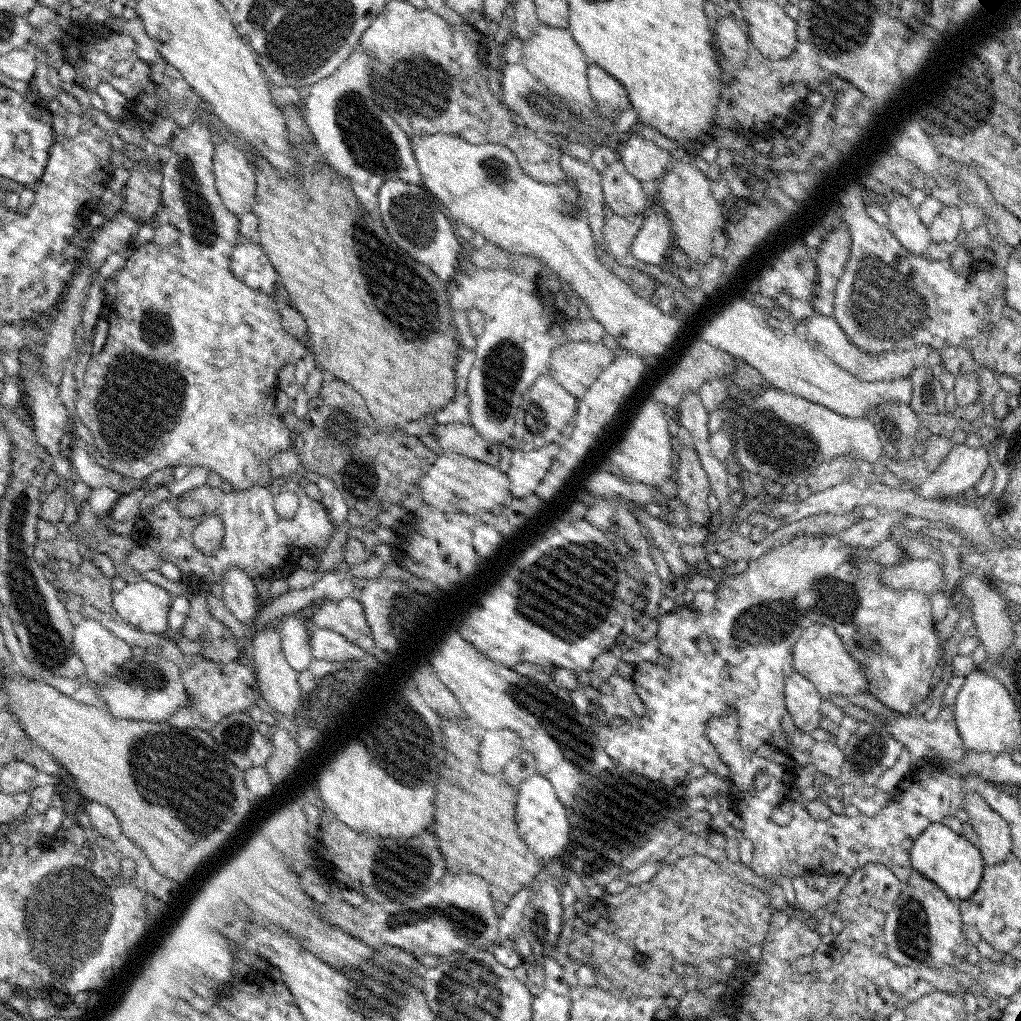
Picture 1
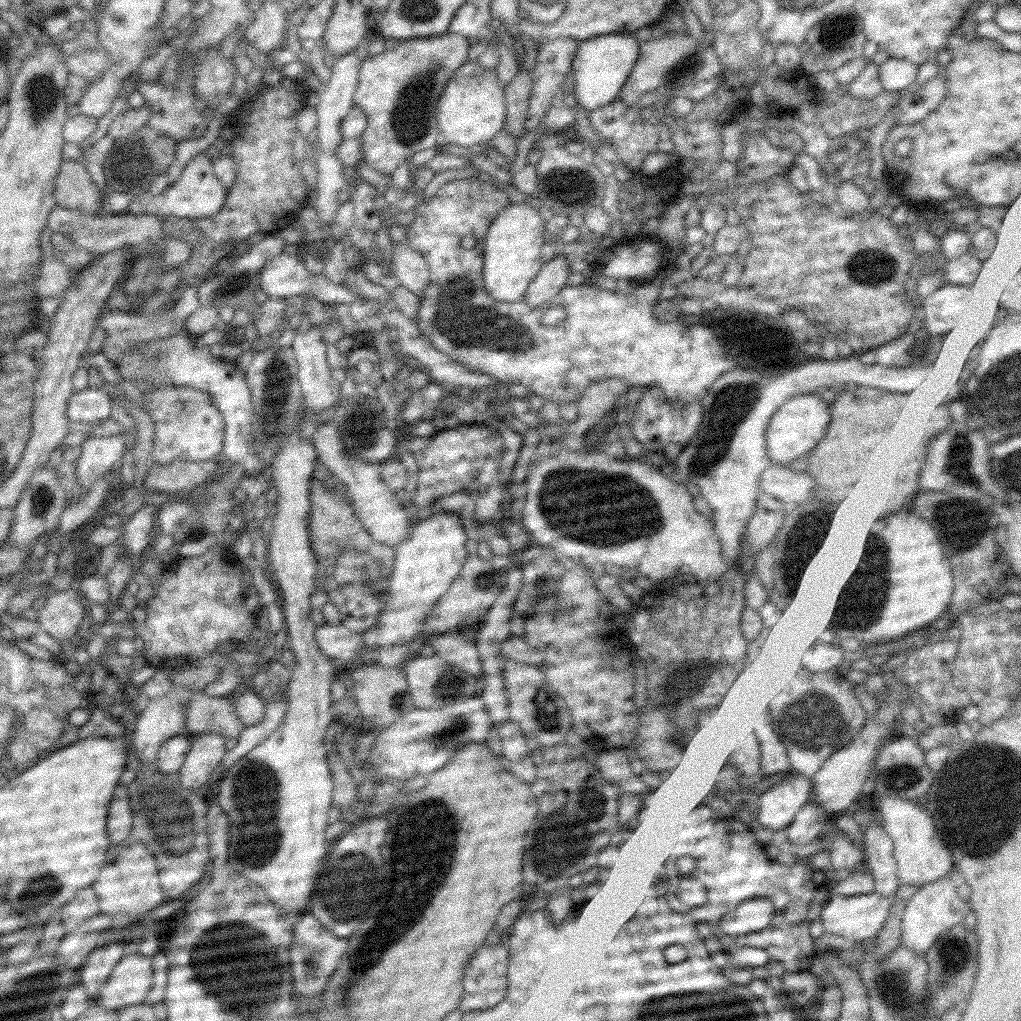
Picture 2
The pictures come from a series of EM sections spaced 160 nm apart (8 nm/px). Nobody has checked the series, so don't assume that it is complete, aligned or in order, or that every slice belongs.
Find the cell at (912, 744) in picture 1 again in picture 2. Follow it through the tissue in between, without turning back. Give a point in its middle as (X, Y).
(517, 92)

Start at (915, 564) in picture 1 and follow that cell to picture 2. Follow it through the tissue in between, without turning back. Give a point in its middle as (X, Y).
(410, 270)

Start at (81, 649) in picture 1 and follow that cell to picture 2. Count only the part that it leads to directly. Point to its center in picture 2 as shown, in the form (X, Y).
(936, 907)

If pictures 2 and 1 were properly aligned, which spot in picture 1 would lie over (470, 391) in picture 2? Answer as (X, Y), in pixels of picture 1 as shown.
(744, 557)

